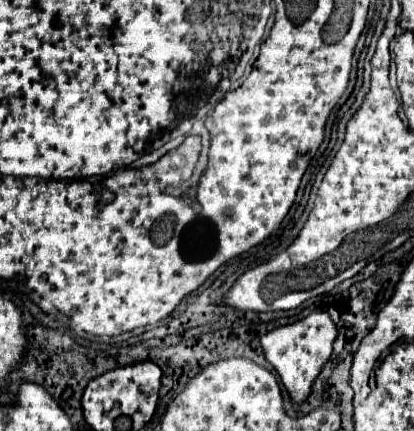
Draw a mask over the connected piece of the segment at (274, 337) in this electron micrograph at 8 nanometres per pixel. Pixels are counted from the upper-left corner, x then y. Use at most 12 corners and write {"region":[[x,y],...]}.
{"region":[[312,312],[260,338],[296,406],[332,356],[338,336]]}

